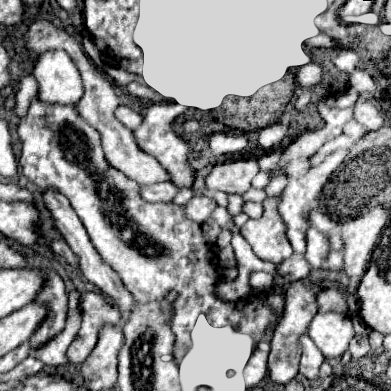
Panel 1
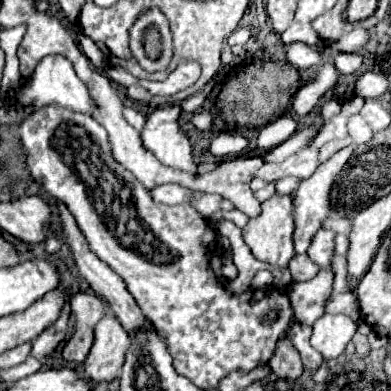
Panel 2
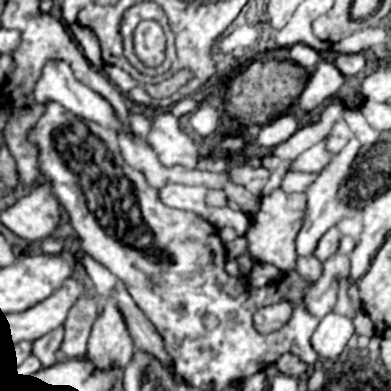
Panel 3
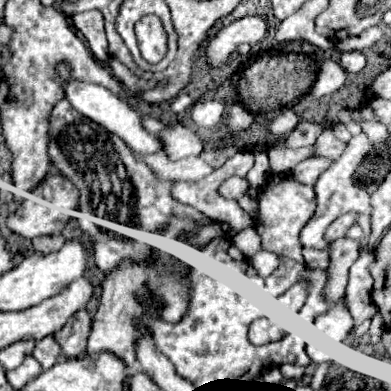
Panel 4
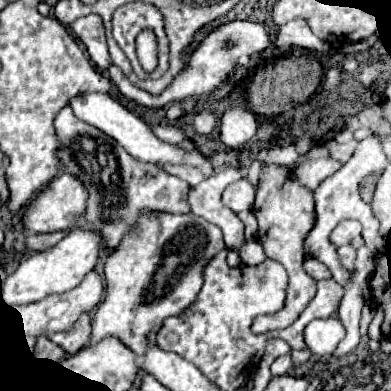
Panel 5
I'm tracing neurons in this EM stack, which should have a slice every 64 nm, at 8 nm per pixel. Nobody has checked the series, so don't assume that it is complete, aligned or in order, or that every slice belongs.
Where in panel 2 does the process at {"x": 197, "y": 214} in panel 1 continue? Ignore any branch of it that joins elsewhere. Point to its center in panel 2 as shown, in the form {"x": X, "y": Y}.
{"x": 210, "y": 203}

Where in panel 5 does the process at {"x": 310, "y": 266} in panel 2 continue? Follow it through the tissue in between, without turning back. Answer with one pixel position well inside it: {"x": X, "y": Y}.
{"x": 319, "y": 272}

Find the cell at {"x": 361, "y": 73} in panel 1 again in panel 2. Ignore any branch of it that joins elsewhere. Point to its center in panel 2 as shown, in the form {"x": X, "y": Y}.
{"x": 371, "y": 85}

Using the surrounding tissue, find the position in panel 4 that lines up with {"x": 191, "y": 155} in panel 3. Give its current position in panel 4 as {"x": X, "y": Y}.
{"x": 193, "y": 149}

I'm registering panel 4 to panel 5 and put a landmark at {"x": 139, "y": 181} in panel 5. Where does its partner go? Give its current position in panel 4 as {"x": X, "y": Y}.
{"x": 140, "y": 179}

